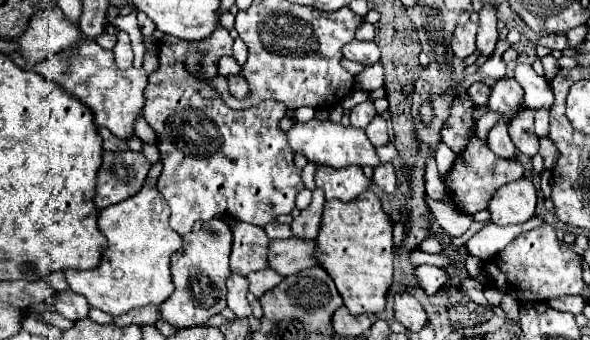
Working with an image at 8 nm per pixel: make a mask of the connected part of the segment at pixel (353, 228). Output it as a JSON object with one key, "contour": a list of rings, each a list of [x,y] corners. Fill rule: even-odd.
{"contour":[[[368,190],[366,196],[360,196],[352,202],[342,202],[342,200],[328,200],[324,206],[322,214],[322,228],[320,234],[316,236],[316,256],[320,260],[320,266],[332,276],[336,282],[336,288],[344,300],[344,306],[350,310],[350,314],[360,316],[360,314],[378,314],[386,306],[386,296],[392,284],[392,270],[394,270],[394,242],[392,242],[392,220],[384,212],[380,198]]]}

